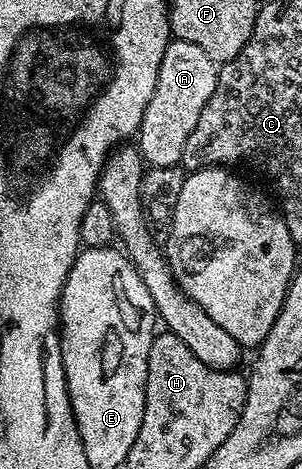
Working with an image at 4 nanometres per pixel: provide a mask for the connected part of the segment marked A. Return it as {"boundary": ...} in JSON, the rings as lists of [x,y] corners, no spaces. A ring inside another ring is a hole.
{"boundary":[[[174,38],[168,40],[167,49],[161,58],[157,84],[149,104],[145,106],[137,133],[139,153],[150,167],[173,166],[182,161],[185,142],[189,134],[193,134],[193,126],[197,126],[197,118],[201,118],[205,102],[213,98],[218,77],[219,68],[213,58],[201,50],[201,46]]]}

